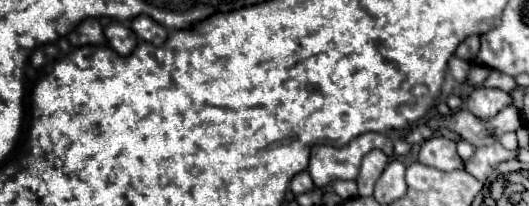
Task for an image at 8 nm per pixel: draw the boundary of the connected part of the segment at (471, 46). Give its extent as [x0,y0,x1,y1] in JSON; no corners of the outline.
[456,35,480,61]

